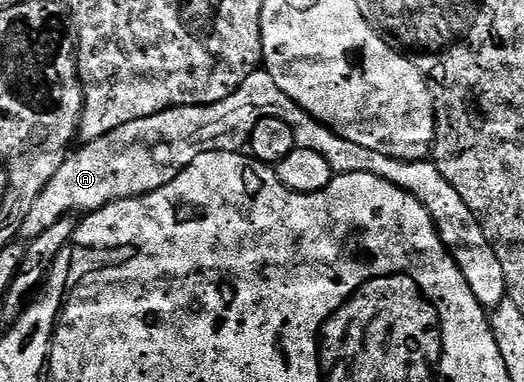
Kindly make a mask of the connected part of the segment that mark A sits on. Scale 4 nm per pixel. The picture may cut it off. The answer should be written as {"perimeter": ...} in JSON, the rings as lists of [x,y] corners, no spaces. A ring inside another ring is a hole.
{"perimeter":[[[263,68],[246,76],[244,83],[233,94],[226,96],[226,100],[218,100],[218,104],[175,106],[161,114],[122,124],[122,128],[114,128],[114,132],[98,140],[83,143],[79,147],[80,151],[77,149],[69,153],[62,168],[58,168],[58,172],[54,174],[54,180],[50,180],[50,184],[46,184],[46,188],[36,197],[34,208],[30,208],[30,216],[26,216],[20,234],[31,240],[63,218],[83,216],[91,211],[101,210],[111,202],[140,198],[154,192],[170,184],[174,176],[178,176],[206,152],[239,151],[247,143],[254,124],[258,124],[258,120],[263,118],[286,120],[286,124],[294,128],[297,147],[324,156],[333,175],[373,174],[413,194],[430,212],[440,239],[452,251],[452,258],[460,266],[479,302],[486,308],[495,308],[505,301],[508,292],[506,272],[502,272],[502,264],[498,264],[498,256],[488,243],[486,232],[480,227],[474,212],[466,208],[466,200],[462,200],[462,196],[454,192],[446,176],[438,172],[435,162],[403,162],[394,156],[382,156],[382,152],[373,152],[370,148],[362,148],[362,144],[354,144],[354,140],[338,136],[338,132],[322,124],[317,118],[310,116],[310,112],[290,100],[290,96],[286,96],[286,92],[282,92],[282,88],[274,84],[274,76],[270,76]]]}

